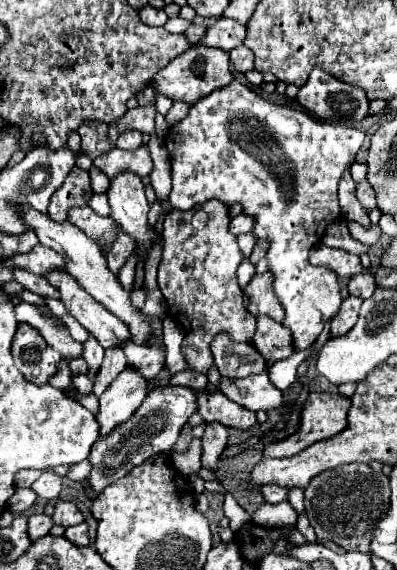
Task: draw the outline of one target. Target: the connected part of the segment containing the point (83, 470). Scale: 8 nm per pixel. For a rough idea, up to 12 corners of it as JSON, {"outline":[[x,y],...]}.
{"outline":[[91,462],[71,466],[67,478],[83,480],[91,472]]}

